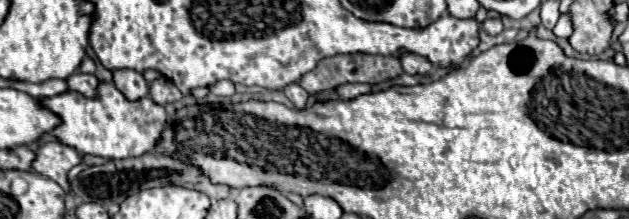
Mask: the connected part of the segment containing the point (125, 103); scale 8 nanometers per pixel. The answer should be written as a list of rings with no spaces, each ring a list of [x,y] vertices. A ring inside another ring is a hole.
[[[110,82],[98,84],[96,98],[86,98],[80,92],[66,90],[62,96],[52,96],[50,100],[38,100],[40,104],[46,104],[50,112],[54,112],[62,124],[50,132],[58,138],[58,142],[64,142],[66,146],[72,146],[74,150],[82,154],[102,156],[102,158],[130,158],[130,156],[142,156],[150,152],[164,126],[166,126],[166,110],[160,104],[154,104],[150,96],[138,98],[138,100],[126,100],[126,96]]]

